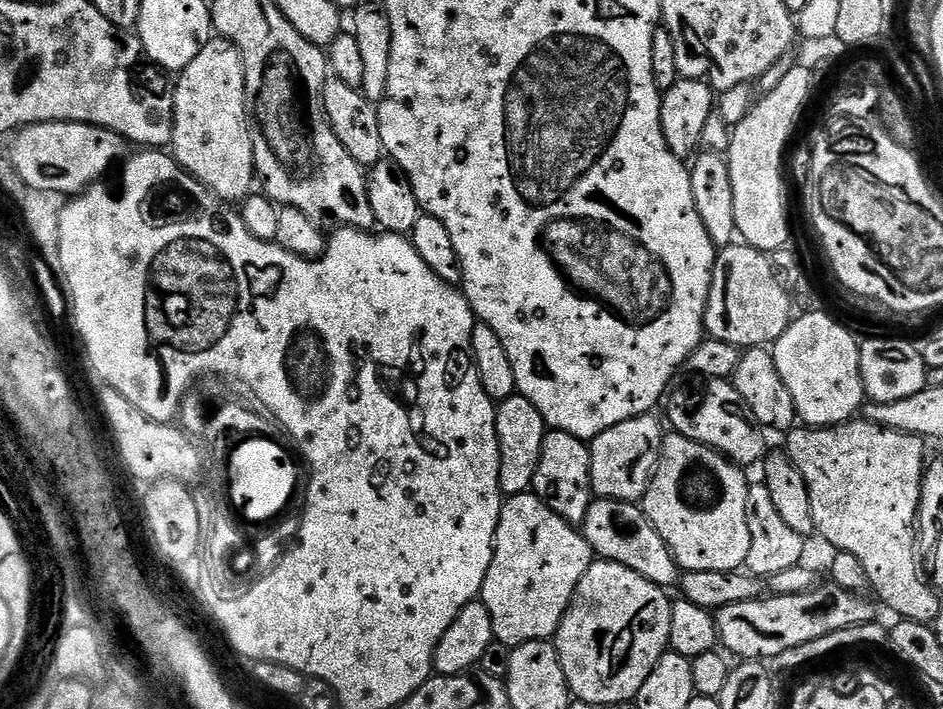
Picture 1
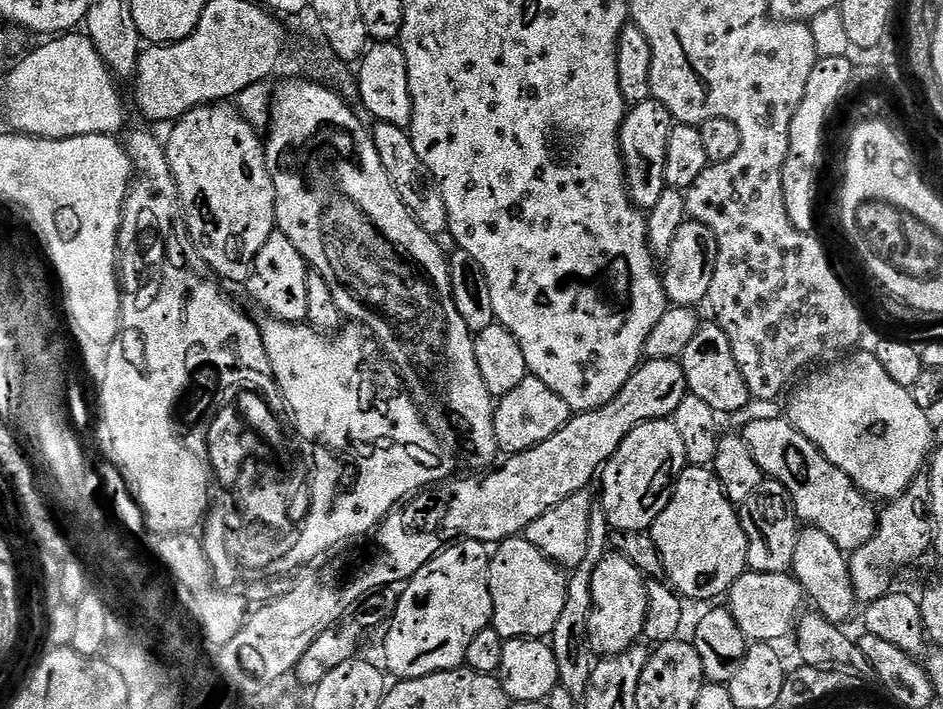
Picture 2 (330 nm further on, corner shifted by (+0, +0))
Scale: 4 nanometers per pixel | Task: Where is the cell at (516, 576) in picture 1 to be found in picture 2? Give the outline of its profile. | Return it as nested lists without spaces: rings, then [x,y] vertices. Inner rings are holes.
[[[523,535],[514,536],[495,545],[488,562],[488,581],[492,599],[491,627],[496,628],[500,636],[505,640],[551,637],[555,623],[562,615],[562,608],[566,605],[569,583],[569,577],[559,564],[546,558],[546,554],[542,554],[542,550],[538,550],[538,546],[524,539]]]

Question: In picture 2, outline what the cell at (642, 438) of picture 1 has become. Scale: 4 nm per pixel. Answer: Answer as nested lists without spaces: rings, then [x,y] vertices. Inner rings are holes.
[[[671,419],[648,420],[632,428],[604,465],[598,480],[599,507],[609,529],[648,532],[658,514],[666,510],[672,497],[672,487],[687,464],[686,449]]]

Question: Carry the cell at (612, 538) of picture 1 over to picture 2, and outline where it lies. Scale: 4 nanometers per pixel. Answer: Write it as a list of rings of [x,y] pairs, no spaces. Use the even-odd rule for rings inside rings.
[[[746,570],[726,593],[728,613],[738,622],[738,630],[742,630],[749,642],[777,642],[783,636],[791,637],[805,607],[803,604],[806,604],[806,597],[802,586],[788,572]]]

